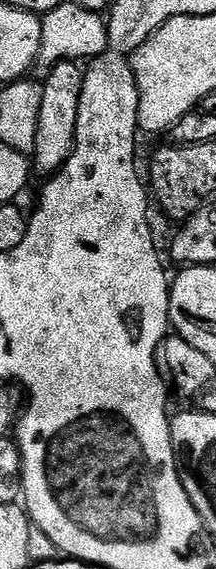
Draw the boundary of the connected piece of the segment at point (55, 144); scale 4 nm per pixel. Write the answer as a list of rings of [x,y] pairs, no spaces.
[[[65,60],[51,66],[46,73],[46,81],[41,82],[43,99],[41,100],[39,121],[35,127],[35,143],[32,150],[32,169],[35,174],[53,175],[72,155],[76,143],[76,118],[80,115],[80,91],[84,91],[84,69],[77,60]]]

